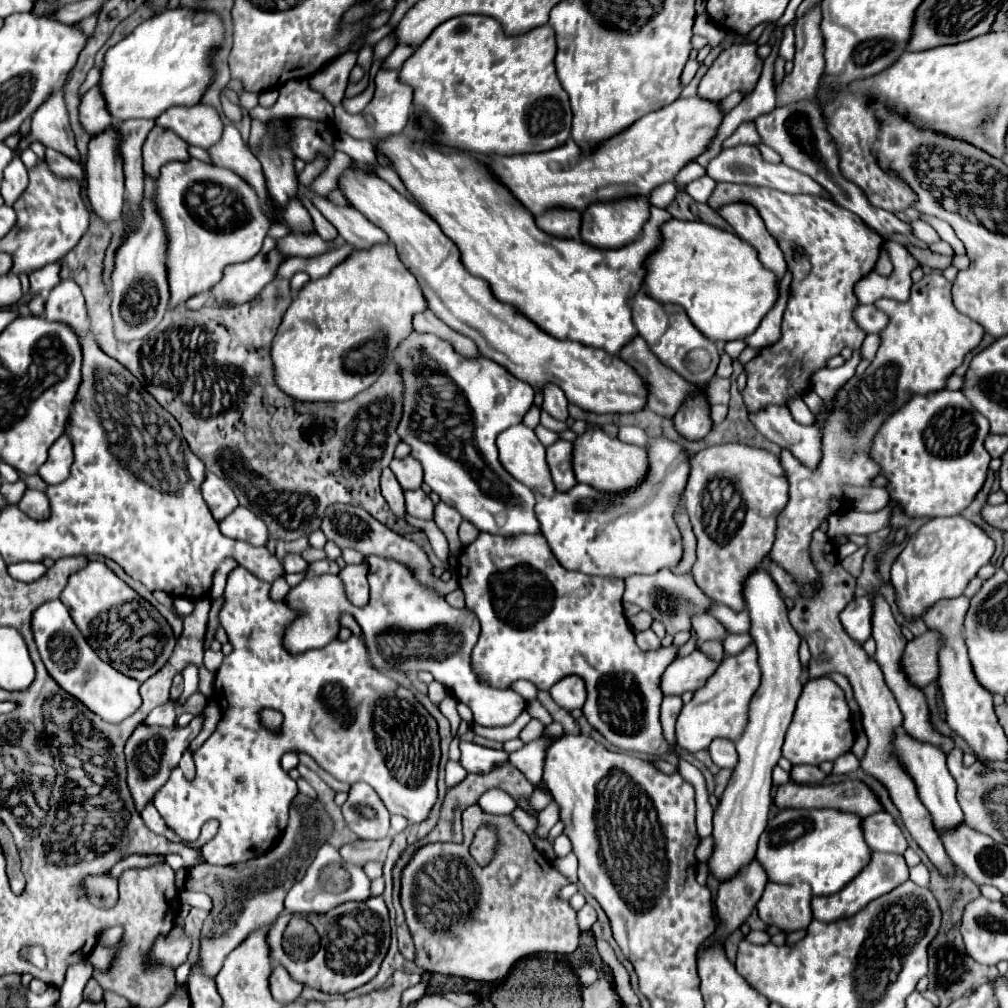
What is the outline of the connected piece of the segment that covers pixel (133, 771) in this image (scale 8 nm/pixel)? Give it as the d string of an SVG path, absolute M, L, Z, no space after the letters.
M204 713L196 715L192 719L192 723L188 723L186 727L172 727L172 729L160 729L160 727L146 727L146 725L140 725L126 741L126 747L124 747L124 755L126 755L126 771L128 771L128 777L126 777L126 783L128 783L128 789L132 793L132 799L134 799L134 807L138 813L142 813L146 809L148 803L152 803L154 795L156 795L156 789L160 789L174 767L178 767L178 761L184 753L184 749L190 745L190 741L200 733L202 729L202 723L204 723Z

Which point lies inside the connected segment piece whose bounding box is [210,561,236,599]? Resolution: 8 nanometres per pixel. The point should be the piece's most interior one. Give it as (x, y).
(220, 580)

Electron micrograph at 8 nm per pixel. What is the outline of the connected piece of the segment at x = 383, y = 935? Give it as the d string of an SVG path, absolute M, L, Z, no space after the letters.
M370 897L370 899L366 899L366 901L348 901L348 903L342 903L342 905L334 907L334 909L330 909L328 913L308 913L308 915L304 915L304 919L308 919L308 921L316 927L316 931L318 931L318 935L320 935L320 949L318 949L318 953L316 953L312 959L308 959L308 961L292 961L292 959L282 951L282 933L284 933L284 929L286 929L286 923L290 921L290 917L292 917L290 913L282 913L282 915L272 923L272 927L268 929L268 937L266 937L266 939L268 939L268 945L272 947L272 949L270 949L270 959L274 959L276 963L284 965L286 969L290 967L288 973L290 973L292 979L300 981L300 983L306 985L306 987L318 989L318 991L322 991L322 993L346 993L346 991L350 991L350 989L356 989L356 987L368 983L368 981L378 973L380 963L382 963L382 959L384 959L386 951L388 951L388 945L390 945L388 909L386 909L382 897Z

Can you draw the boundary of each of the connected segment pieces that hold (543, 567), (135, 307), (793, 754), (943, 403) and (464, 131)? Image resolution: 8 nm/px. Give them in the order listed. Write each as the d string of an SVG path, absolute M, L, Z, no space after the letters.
M480 533L476 541L472 541L470 545L466 545L460 553L460 559L458 559L458 581L460 581L460 589L464 591L466 595L466 607L472 609L478 619L480 619L480 637L478 637L478 643L476 647L472 649L472 671L478 675L480 681L488 683L490 687L496 687L496 689L510 689L510 685L518 679L526 679L526 681L532 681L538 689L550 689L556 681L560 681L562 677L566 675L578 675L586 681L586 689L588 689L588 721L616 747L624 749L624 751L638 751L638 753L646 753L646 755L652 755L652 757L658 757L658 755L664 755L668 751L668 743L664 741L662 737L662 729L660 729L660 721L658 721L658 715L660 715L660 703L662 703L662 693L660 693L660 673L664 673L664 669L674 661L676 657L676 647L660 647L656 651L642 651L638 645L636 645L636 639L634 639L634 631L630 629L628 621L626 621L626 615L622 611L622 593L624 593L624 581L622 579L616 579L616 577L588 577L586 573L580 573L580 571L568 571L564 569L556 557L552 555L548 543L544 541L542 535L516 535L516 537L502 537L502 535L492 535L492 533Z
M146 177L144 193L144 217L136 231L130 233L128 241L116 253L116 267L112 271L112 321L114 337L118 341L136 341L144 339L164 317L168 309L168 283L164 277L164 227L156 209L152 209L152 177Z
M830 677L810 679L798 699L796 713L782 747L782 755L792 765L820 765L822 761L834 761L836 757L848 753L852 745L854 733L844 691Z
M940 389L926 395L912 395L912 399L892 413L876 431L870 447L870 459L880 465L886 477L886 491L894 505L900 505L908 517L946 517L960 515L982 489L990 465L990 455L984 449L988 435L988 421L966 401L960 391Z
M460 15L460 17L452 17L448 21L444 21L442 25L438 25L430 37L418 45L418 49L404 61L398 77L402 83L408 83L414 89L414 99L412 99L412 113L410 117L414 119L414 115L418 115L424 123L434 123L436 127L432 127L432 131L428 131L432 137L436 137L440 143L450 145L450 147L460 147L472 153L496 153L496 155L518 155L518 153L536 153L536 151L548 151L554 149L558 145L562 145L568 137L570 137L570 121L572 121L572 113L570 113L570 101L568 101L568 93L562 89L558 77L556 77L556 69L554 69L554 53L556 53L556 41L554 41L554 33L550 25L544 27L536 27L524 35L516 35L516 37L506 37L500 23L492 17L486 15Z

